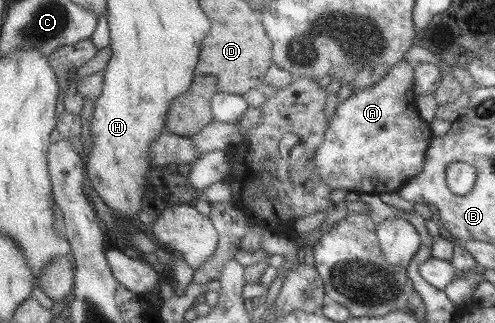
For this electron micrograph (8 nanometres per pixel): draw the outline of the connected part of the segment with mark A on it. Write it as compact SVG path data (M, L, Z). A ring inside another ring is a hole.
M402 59L382 79L352 91L348 98L337 103L336 110L327 120L324 138L314 152L314 171L323 185L332 190L379 195L397 192L410 177L422 171L424 154L432 135L429 122L424 121L415 108L415 96L412 92L413 65Z

